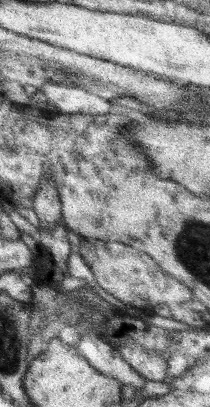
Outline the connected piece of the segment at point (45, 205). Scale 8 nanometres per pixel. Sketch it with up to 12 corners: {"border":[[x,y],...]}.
{"border":[[44,181],[32,201],[40,229],[52,230],[62,220],[60,195]]}

